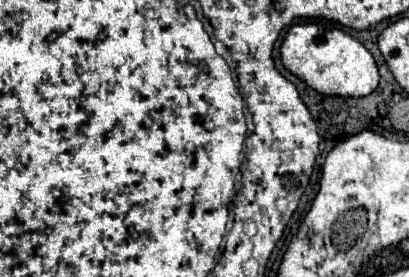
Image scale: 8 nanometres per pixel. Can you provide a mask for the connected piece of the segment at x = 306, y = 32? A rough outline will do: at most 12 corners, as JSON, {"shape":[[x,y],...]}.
{"shape":[[295,24],[283,66],[325,96],[379,86],[371,52],[339,28]]}

